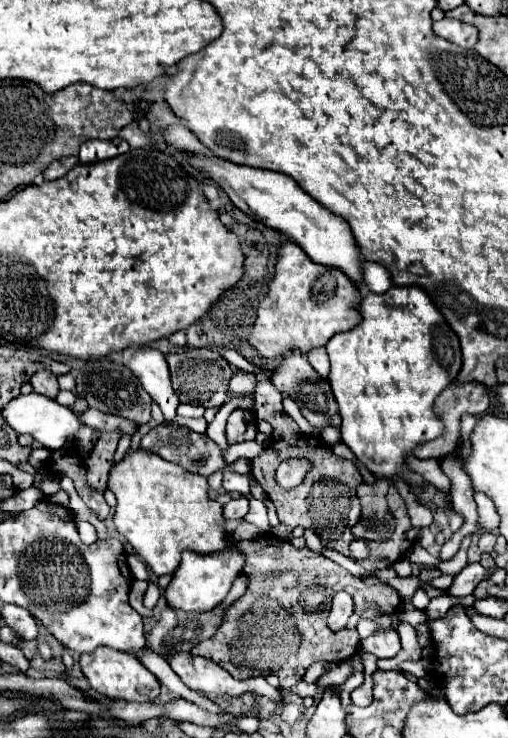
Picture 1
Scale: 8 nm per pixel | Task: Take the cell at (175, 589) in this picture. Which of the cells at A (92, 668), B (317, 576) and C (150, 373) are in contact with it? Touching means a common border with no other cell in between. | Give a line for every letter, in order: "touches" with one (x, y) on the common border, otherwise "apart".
A: apart
B: touches (242, 555)
C: apart

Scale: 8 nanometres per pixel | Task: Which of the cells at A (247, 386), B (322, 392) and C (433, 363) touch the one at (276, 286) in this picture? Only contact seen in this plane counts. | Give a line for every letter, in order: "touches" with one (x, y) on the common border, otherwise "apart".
A: apart
B: touches (292, 353)
C: touches (352, 327)

